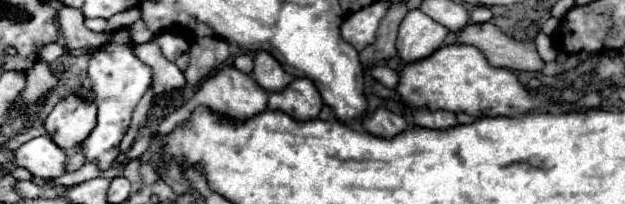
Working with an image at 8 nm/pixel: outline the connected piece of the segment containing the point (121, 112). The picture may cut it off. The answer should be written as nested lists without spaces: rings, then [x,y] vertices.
[[[126,28],[108,34],[108,42],[102,44],[100,50],[90,54],[88,82],[98,98],[98,124],[78,150],[86,154],[88,162],[98,164],[100,168],[110,168],[118,156],[116,144],[122,140],[130,126],[132,110],[144,96],[146,88],[152,84],[152,68],[138,56],[134,56],[134,42],[130,40],[130,32]]]

